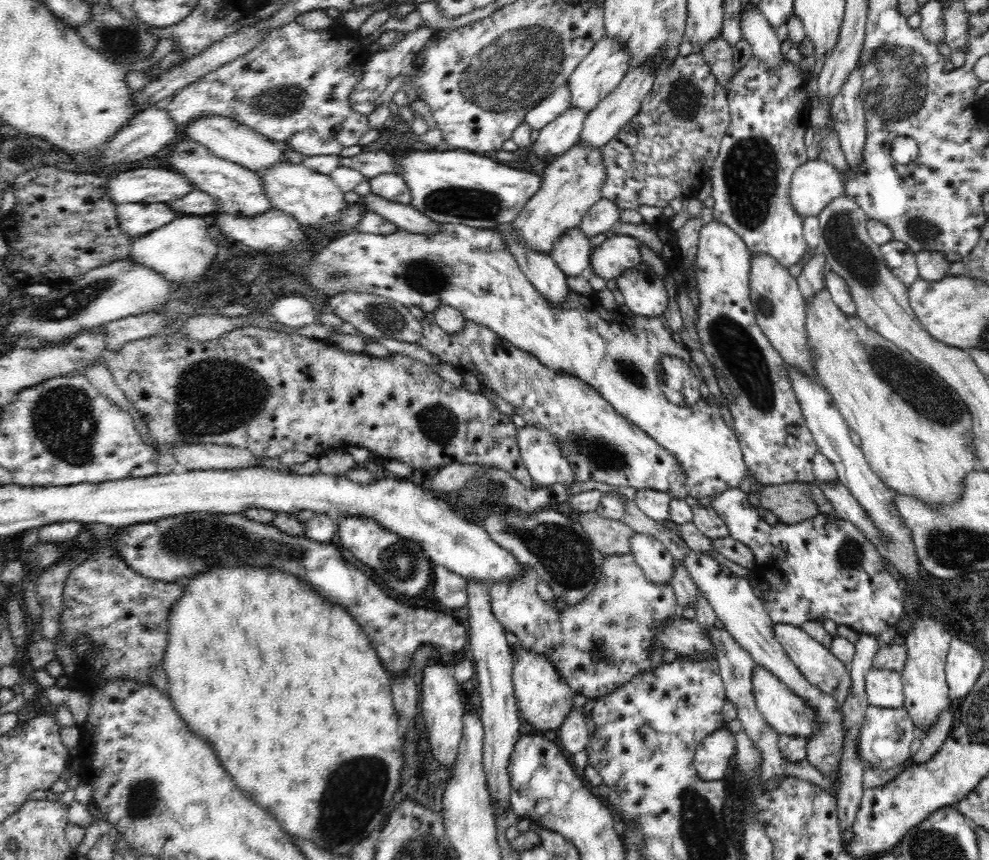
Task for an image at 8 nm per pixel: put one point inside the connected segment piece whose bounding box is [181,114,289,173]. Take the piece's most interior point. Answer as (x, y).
(227, 138)

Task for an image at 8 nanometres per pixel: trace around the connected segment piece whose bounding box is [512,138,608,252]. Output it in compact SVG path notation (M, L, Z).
M579 138L568 150L546 161L543 170L539 189L526 201L512 223L520 241L533 250L550 252L556 238L566 229L579 226L586 211L602 198L608 165L600 147L592 147Z

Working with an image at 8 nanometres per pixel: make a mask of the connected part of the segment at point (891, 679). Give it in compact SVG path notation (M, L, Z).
M870 669L866 673L866 694L870 705L880 708L903 706L901 673L886 669Z

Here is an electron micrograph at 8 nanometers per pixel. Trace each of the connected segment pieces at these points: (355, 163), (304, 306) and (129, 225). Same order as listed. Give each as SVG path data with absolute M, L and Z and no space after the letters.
M382 149L370 152L361 151L359 154L350 157L337 155L337 159L339 166L359 170L366 179L387 172L397 174L397 168L395 168L391 154Z
M282 296L270 303L269 318L285 327L302 328L317 320L315 304L310 304L302 296Z
M125 202L117 204L117 215L122 231L134 238L164 226L178 214L167 202Z

